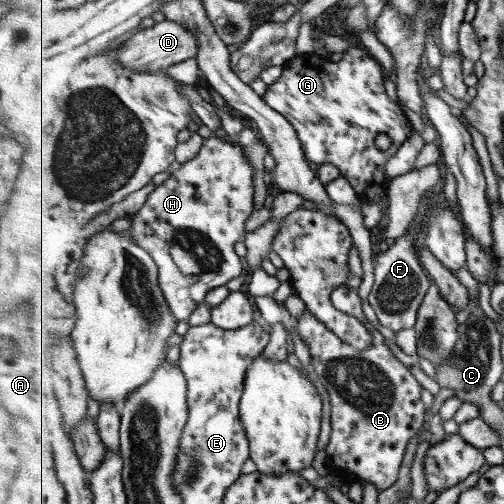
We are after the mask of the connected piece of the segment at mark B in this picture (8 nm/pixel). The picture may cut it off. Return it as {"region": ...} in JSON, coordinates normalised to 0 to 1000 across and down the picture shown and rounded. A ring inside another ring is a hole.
{"region":[[[681,567],[671,571],[659,581],[657,599],[669,615],[712,635],[740,667],[740,687],[720,698],[685,688],[679,673],[665,665],[665,659],[653,655],[609,615],[593,633],[583,633],[565,607],[558,609],[534,587],[508,587],[504,595],[520,635],[534,645],[562,643],[571,661],[583,657],[593,663],[593,671],[613,690],[619,726],[637,762],[649,774],[651,794],[657,802],[657,857],[655,877],[647,889],[647,921],[679,946],[690,946],[688,956],[734,954],[752,976],[774,970],[792,948],[792,929],[800,925],[800,909],[804,909],[804,897],[808,897],[819,865],[841,849],[839,841],[845,841],[847,810],[839,802],[839,766],[823,754],[815,734],[776,698],[776,690],[764,683],[764,667],[720,623],[720,591],[708,583],[708,571],[683,571]]]}

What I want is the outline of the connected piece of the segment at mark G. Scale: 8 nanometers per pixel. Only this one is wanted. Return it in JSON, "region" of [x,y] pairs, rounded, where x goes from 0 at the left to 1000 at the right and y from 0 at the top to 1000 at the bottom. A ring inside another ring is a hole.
{"region":[[[708,87],[681,107],[671,123],[619,103],[587,109],[563,127],[562,147],[546,167],[532,169],[522,194],[544,218],[565,230],[589,256],[593,274],[611,317],[629,331],[639,325],[663,325],[679,349],[694,359],[696,369],[722,401],[750,401],[768,389],[774,353],[768,323],[776,312],[821,266],[821,250],[796,218],[790,200],[776,198],[764,179],[768,145],[716,89]],[[766,266],[774,288],[756,298],[748,292],[748,270]]]}

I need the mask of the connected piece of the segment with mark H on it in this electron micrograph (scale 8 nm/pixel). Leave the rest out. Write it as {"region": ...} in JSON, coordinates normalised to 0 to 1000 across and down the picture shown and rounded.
{"region":[[[415,272],[405,276],[405,288],[397,298],[397,304],[377,317],[359,325],[357,333],[339,343],[335,353],[323,359],[317,367],[312,367],[308,375],[294,387],[284,409],[260,431],[262,448],[256,462],[266,468],[266,476],[274,480],[276,488],[282,488],[313,522],[315,560],[321,567],[331,603],[339,611],[339,619],[351,637],[371,635],[385,623],[385,617],[393,609],[409,599],[411,581],[417,575],[435,571],[458,560],[462,552],[470,552],[474,544],[486,544],[486,514],[474,510],[474,504],[466,504],[466,484],[484,476],[490,468],[488,440],[506,417],[506,339],[502,327],[492,319],[486,310],[486,300],[480,296],[478,286],[462,286],[446,280],[435,272]]]}

